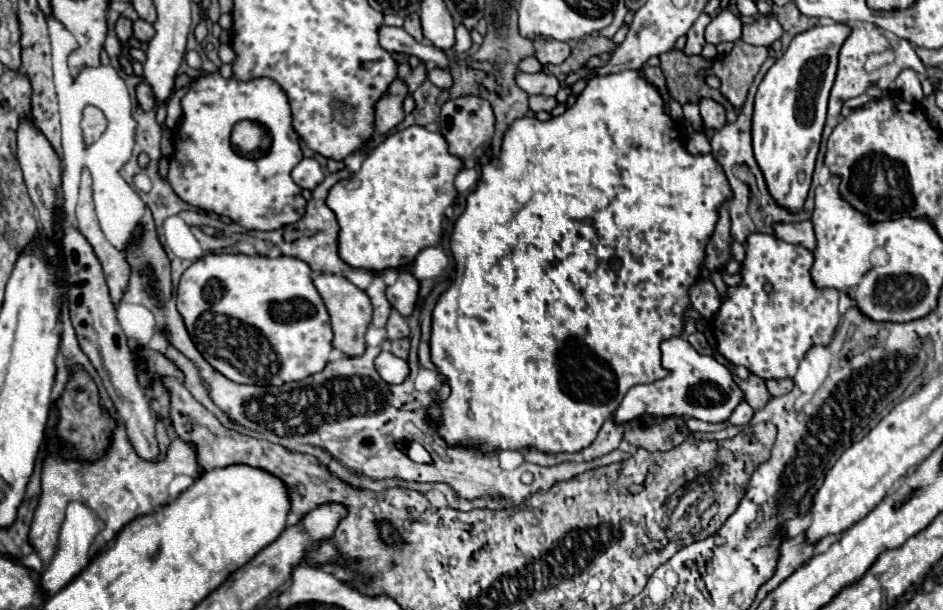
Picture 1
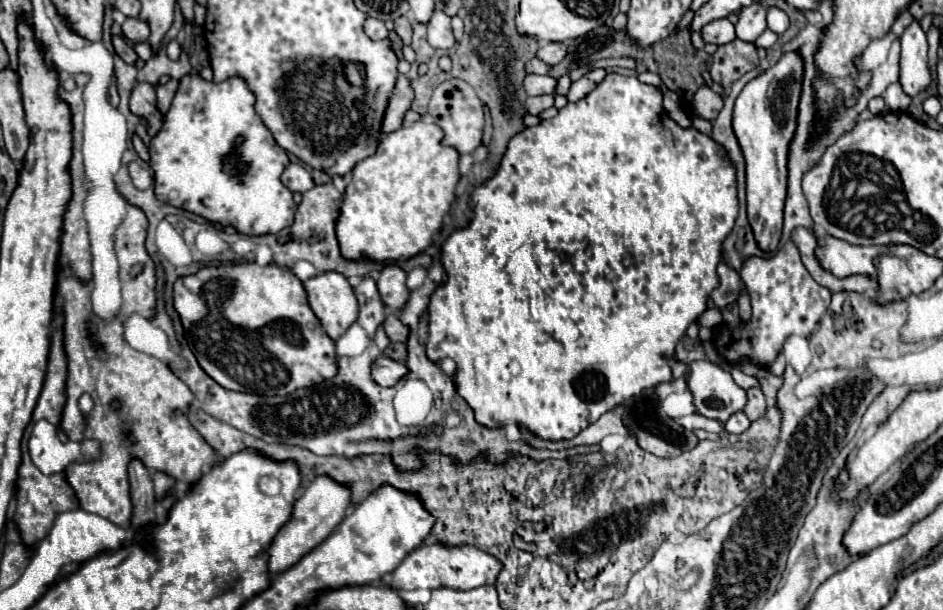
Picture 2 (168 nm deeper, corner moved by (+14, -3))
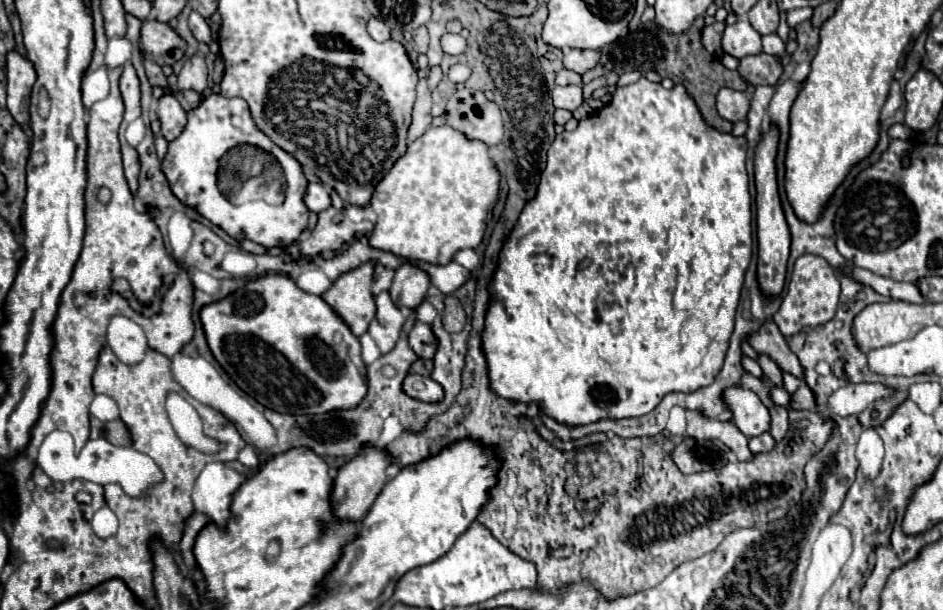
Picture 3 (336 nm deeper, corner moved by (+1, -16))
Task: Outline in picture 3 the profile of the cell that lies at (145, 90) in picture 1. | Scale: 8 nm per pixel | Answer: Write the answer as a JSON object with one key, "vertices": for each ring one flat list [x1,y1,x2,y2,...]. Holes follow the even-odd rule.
{"vertices":[[165,94,163,98,159,98,157,114,161,120,161,132,163,132,165,140,169,140,169,142,175,140,187,124,187,112,183,110,183,106,171,94]]}

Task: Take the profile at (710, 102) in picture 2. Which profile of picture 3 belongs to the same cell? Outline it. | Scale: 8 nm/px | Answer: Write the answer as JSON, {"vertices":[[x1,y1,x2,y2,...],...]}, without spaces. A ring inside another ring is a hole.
{"vertices":[[721,88,717,94,717,112,729,120,729,122,739,122,747,116,751,108,751,98,747,92,733,90,733,88]]}

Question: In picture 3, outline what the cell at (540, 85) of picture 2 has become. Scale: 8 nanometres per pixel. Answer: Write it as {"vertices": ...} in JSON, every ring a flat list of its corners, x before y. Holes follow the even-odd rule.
{"vertices":[[555,86,553,104,555,104,555,108,565,108,571,112,577,110,583,104,581,88,579,86]]}

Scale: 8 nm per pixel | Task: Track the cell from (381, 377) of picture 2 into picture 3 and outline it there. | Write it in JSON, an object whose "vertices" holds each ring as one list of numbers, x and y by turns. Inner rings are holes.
{"vertices":[[409,374,405,378,405,384,403,384,405,392,421,402,441,402,443,400,443,388,441,384,437,384,433,378,429,376,419,376,419,374]]}

